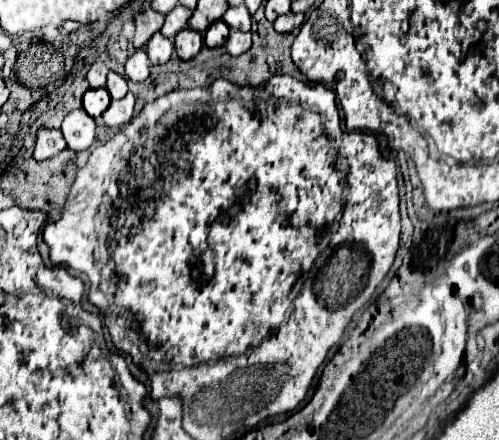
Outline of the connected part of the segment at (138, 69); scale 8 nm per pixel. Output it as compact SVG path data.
M137 49L125 63L125 73L131 81L145 81L149 77L149 57L143 49Z

